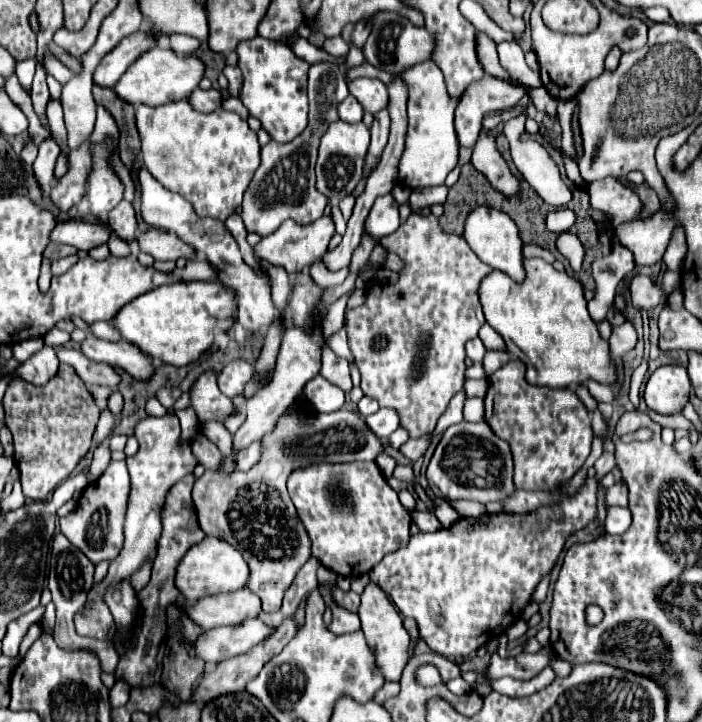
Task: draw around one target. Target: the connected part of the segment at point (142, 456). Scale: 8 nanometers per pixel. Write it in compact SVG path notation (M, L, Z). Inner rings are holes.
M144 418L136 426L136 438L140 442L140 450L136 456L126 458L128 472L130 472L130 496L128 496L128 512L126 512L126 524L124 524L124 546L120 554L110 562L108 576L100 582L94 584L90 598L100 598L106 592L106 586L114 580L126 578L130 580L132 572L136 572L144 560L156 556L156 546L158 538L162 532L162 522L160 522L160 510L162 502L166 498L166 492L170 486L174 486L182 476L190 474L196 466L196 458L190 452L190 444L180 444L180 422L178 418Z

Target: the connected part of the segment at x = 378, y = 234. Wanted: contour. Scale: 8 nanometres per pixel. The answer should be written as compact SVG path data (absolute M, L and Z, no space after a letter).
M392 194L380 196L364 224L364 232L378 244L382 236L388 236L390 232L398 230L400 226L400 214L398 214L398 202L394 200Z

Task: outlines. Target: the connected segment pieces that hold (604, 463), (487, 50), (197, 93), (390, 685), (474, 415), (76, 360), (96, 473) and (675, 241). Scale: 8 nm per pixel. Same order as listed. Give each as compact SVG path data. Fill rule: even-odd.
M602 454L602 456L598 458L598 478L604 476L604 474L608 474L614 466L616 466L614 454Z
M476 32L476 52L478 52L480 64L482 64L482 68L484 68L484 72L486 72L488 76L506 80L506 82L510 82L510 84L518 84L518 82L510 80L508 72L500 66L498 52L496 52L496 42L494 42L490 36L486 36L484 32Z
M196 88L196 90L190 94L188 100L190 100L192 106L198 108L200 112L214 112L216 108L222 106L222 94L220 94L218 88L212 88L212 90L200 90L200 88Z
M386 682L386 684L384 684L384 688L376 694L376 698L374 698L374 700L382 704L382 702L386 702L388 698L394 698L398 692L400 692L400 684L398 684L398 682Z
M470 398L464 404L464 420L468 422L480 422L484 420L484 400L481 398Z
M58 348L56 350L60 362L74 366L76 374L84 380L86 386L108 386L108 388L116 388L120 382L118 372L108 366L108 364L94 364L92 360L86 360L86 356L82 356L82 352L76 350L68 350L68 348Z
M113 431L101 443L101 445L98 448L96 448L96 450L93 453L92 462L89 469L89 475L94 481L97 480L103 474L103 472L106 470L108 464L111 461L109 440L112 436L113 436Z
M676 226L672 232L672 238L668 242L668 248L664 252L664 262L666 262L668 270L680 272L684 256L686 256L686 238L682 232L682 226Z

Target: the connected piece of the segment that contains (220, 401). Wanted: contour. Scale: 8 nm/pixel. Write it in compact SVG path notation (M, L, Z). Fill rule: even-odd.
M214 370L200 374L200 378L190 388L190 400L200 420L222 422L232 412L232 400L220 392Z

